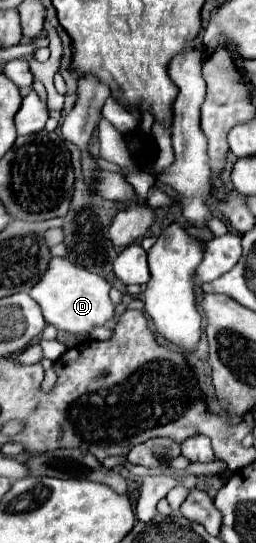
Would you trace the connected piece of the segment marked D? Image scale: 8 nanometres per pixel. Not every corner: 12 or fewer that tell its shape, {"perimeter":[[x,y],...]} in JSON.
{"perimeter":[[51,257],[29,295],[49,325],[89,333],[113,317],[103,277]]}

